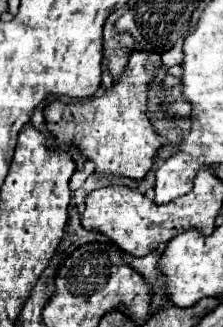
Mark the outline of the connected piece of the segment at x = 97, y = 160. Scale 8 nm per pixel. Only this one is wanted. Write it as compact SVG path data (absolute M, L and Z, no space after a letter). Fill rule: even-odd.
M130 50L128 64L120 74L120 80L102 92L102 96L70 100L70 102L50 102L44 108L44 118L50 132L56 136L58 144L74 144L82 150L86 158L96 164L96 172L128 176L142 180L152 168L156 150L166 144L166 138L158 136L146 116L146 90L160 66L158 52Z

